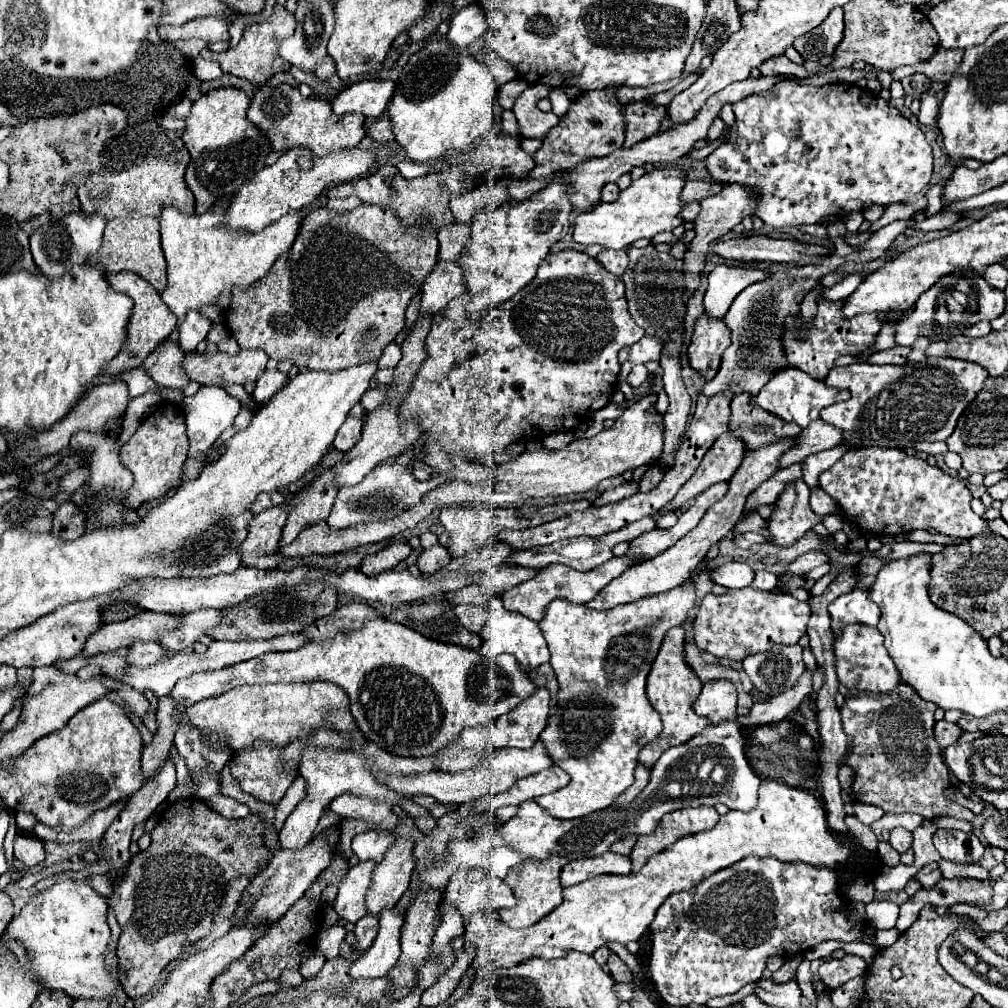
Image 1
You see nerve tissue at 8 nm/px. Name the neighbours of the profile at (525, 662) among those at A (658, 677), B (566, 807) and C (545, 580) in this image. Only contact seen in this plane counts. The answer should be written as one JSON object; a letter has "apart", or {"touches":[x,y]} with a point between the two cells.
{"A":"apart","B":{"touches":[545,641]},"C":{"touches":[520,614]}}

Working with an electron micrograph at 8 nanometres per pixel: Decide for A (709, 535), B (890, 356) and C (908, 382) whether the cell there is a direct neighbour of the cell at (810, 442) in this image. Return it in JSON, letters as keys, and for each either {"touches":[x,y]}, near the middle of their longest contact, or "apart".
{"A":{"touches":[783,453]},"B":"apart","C":{"touches":[835,427]}}

